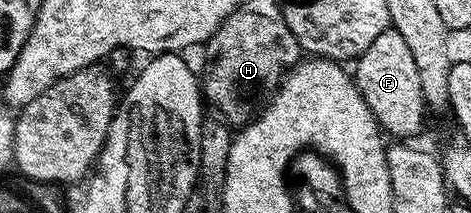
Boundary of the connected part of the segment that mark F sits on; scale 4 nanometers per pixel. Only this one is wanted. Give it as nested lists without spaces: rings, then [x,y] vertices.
[[[391,27],[382,31],[382,35],[378,35],[378,39],[374,39],[374,43],[370,43],[370,47],[366,47],[366,51],[362,51],[362,55],[355,58],[355,65],[354,80],[356,86],[362,99],[366,99],[366,107],[370,107],[370,111],[376,122],[380,124],[381,130],[392,139],[412,139],[412,136],[424,125],[426,106],[422,95],[422,83],[418,83],[418,67],[414,63],[414,58],[410,56],[410,47],[406,47],[402,35],[398,35],[398,31]]]

